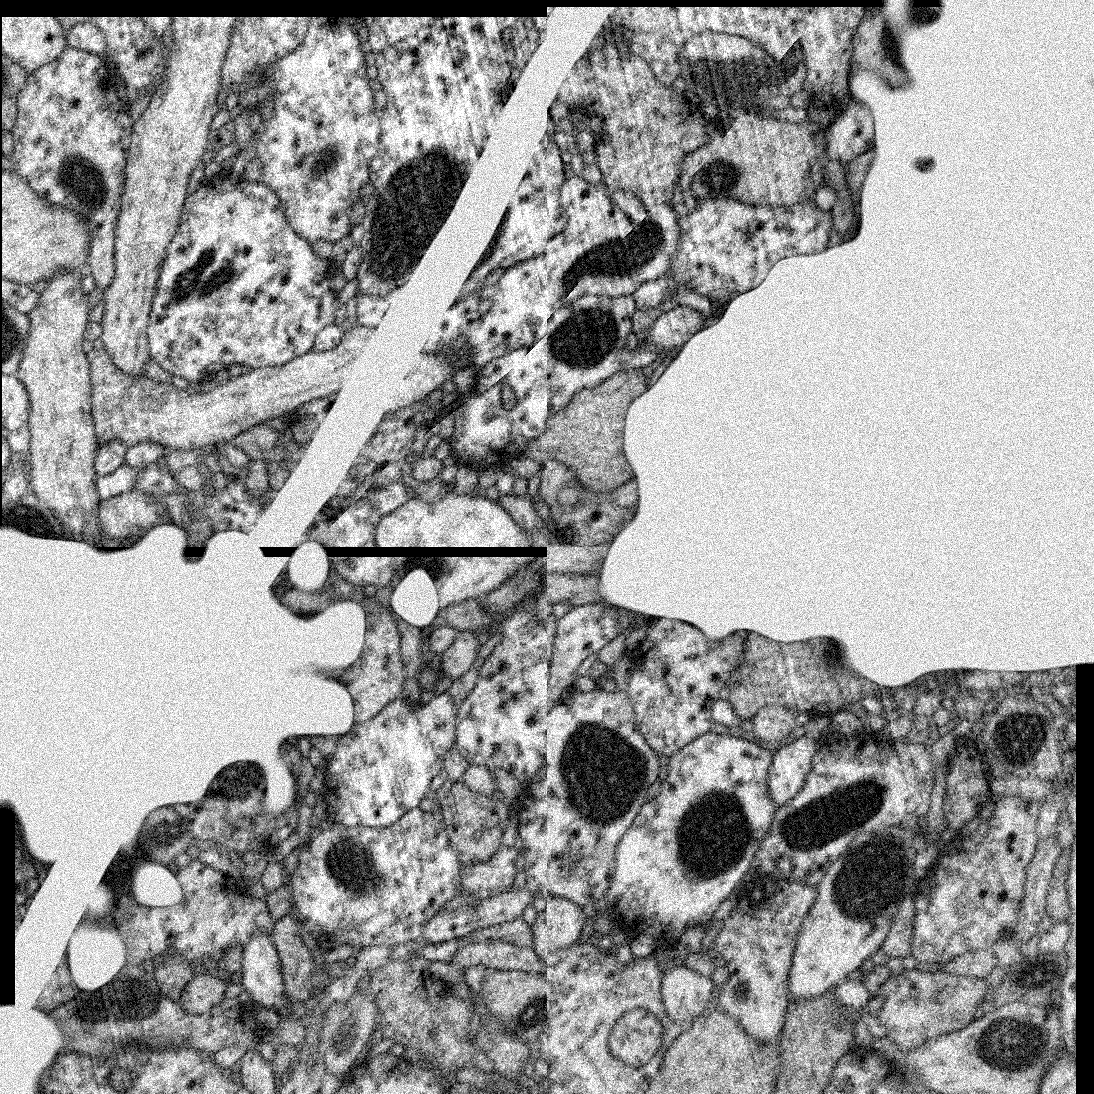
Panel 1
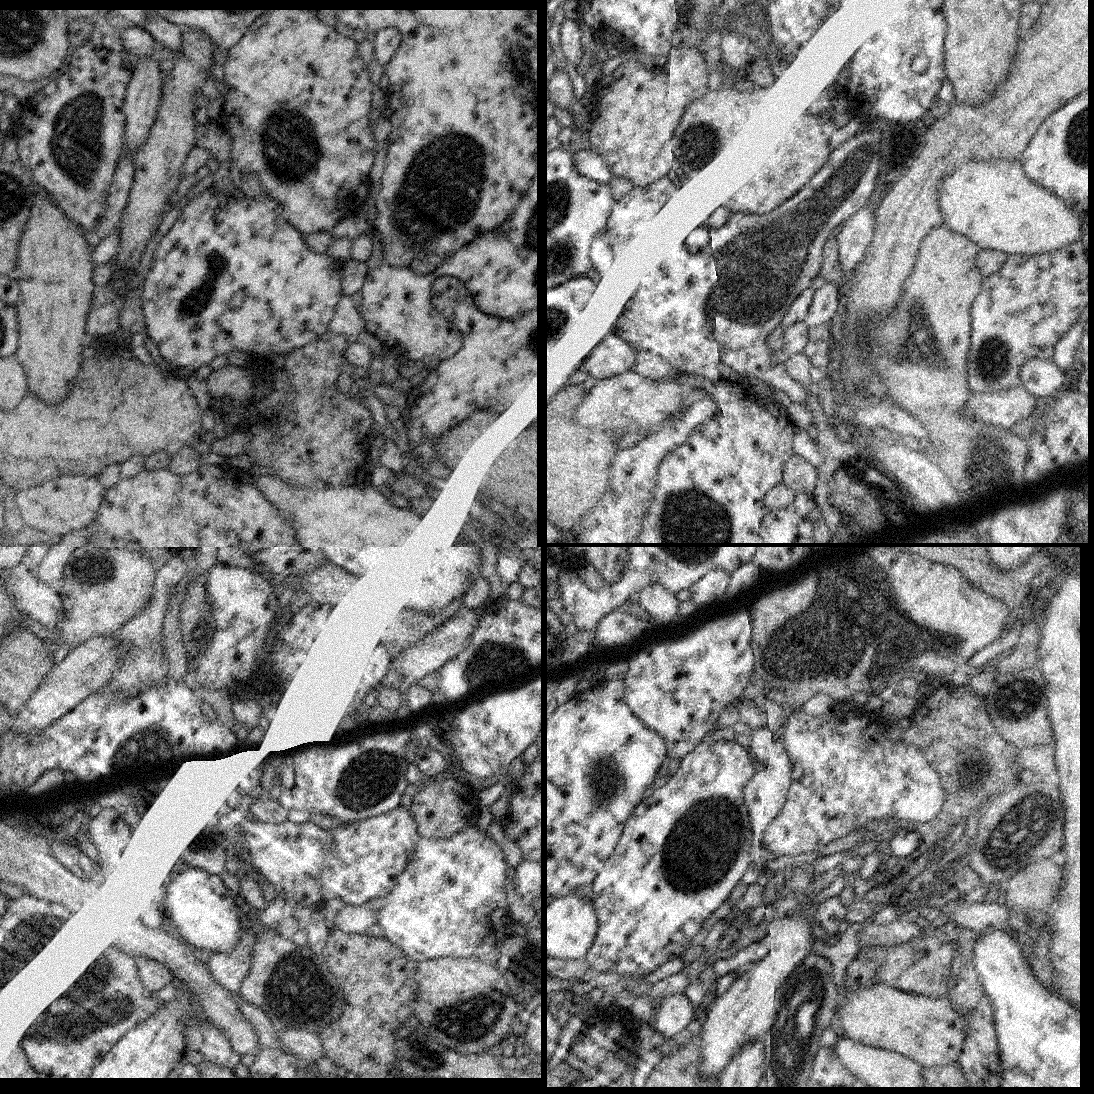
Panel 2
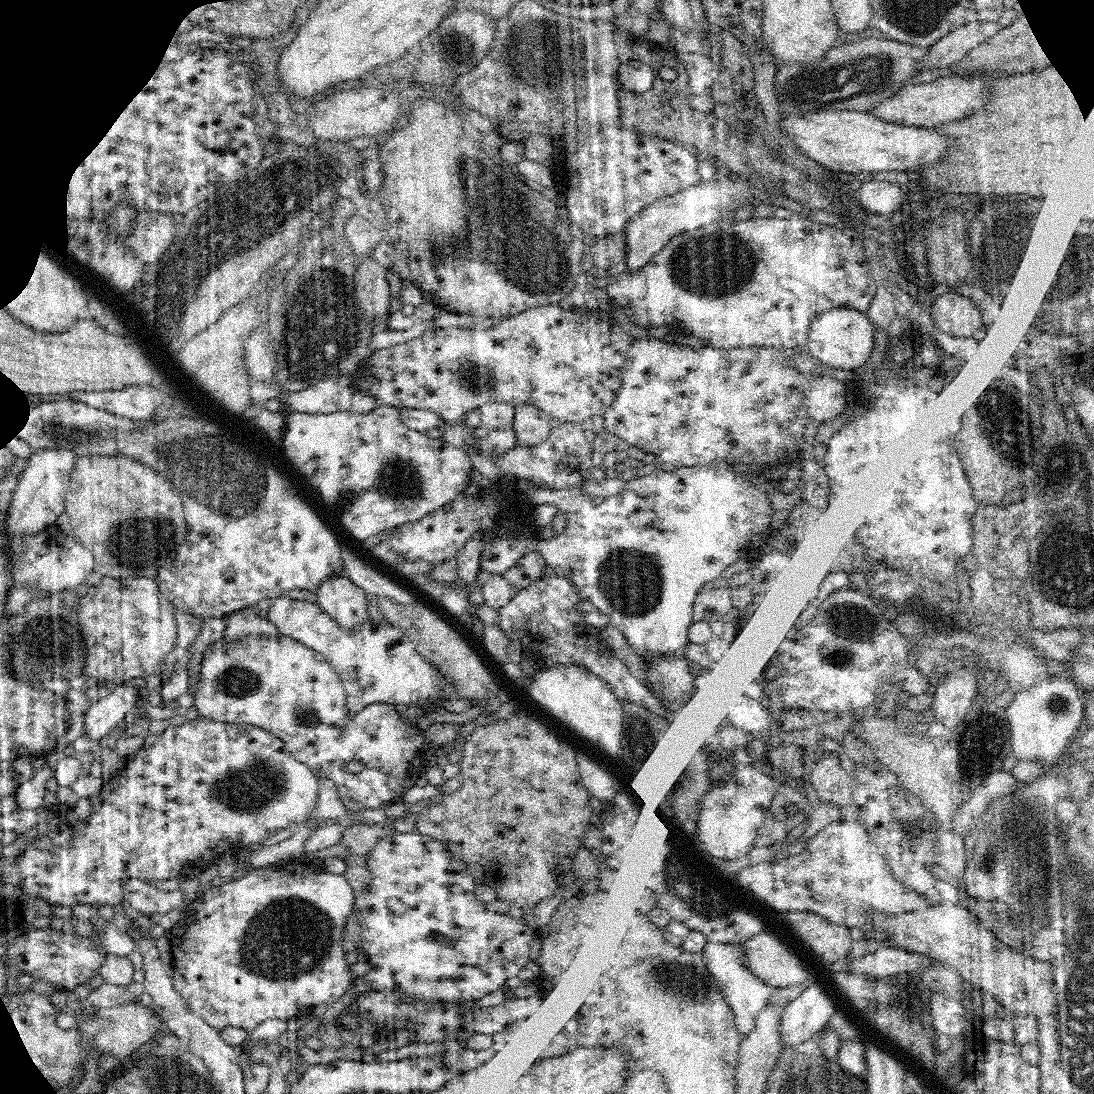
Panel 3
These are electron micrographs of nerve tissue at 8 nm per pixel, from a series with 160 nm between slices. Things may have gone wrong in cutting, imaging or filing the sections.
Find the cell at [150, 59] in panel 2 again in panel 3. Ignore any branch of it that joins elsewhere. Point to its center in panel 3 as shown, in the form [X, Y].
[322, 1080]

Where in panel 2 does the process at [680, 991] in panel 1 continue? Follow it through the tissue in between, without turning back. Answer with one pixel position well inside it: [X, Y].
[675, 1012]

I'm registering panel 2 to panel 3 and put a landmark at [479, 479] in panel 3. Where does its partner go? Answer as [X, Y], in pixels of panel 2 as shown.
[644, 591]

